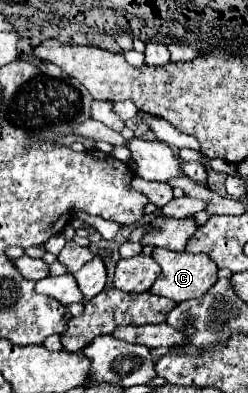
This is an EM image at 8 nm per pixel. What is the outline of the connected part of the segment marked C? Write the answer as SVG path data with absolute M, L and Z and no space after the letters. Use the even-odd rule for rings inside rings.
M157 247L151 255L159 265L161 265L161 275L157 277L157 281L151 287L151 293L157 293L159 297L167 297L175 303L187 301L187 299L197 299L203 293L207 293L215 283L217 283L217 265L203 255L191 255L191 253L175 253L169 249L161 249Z

